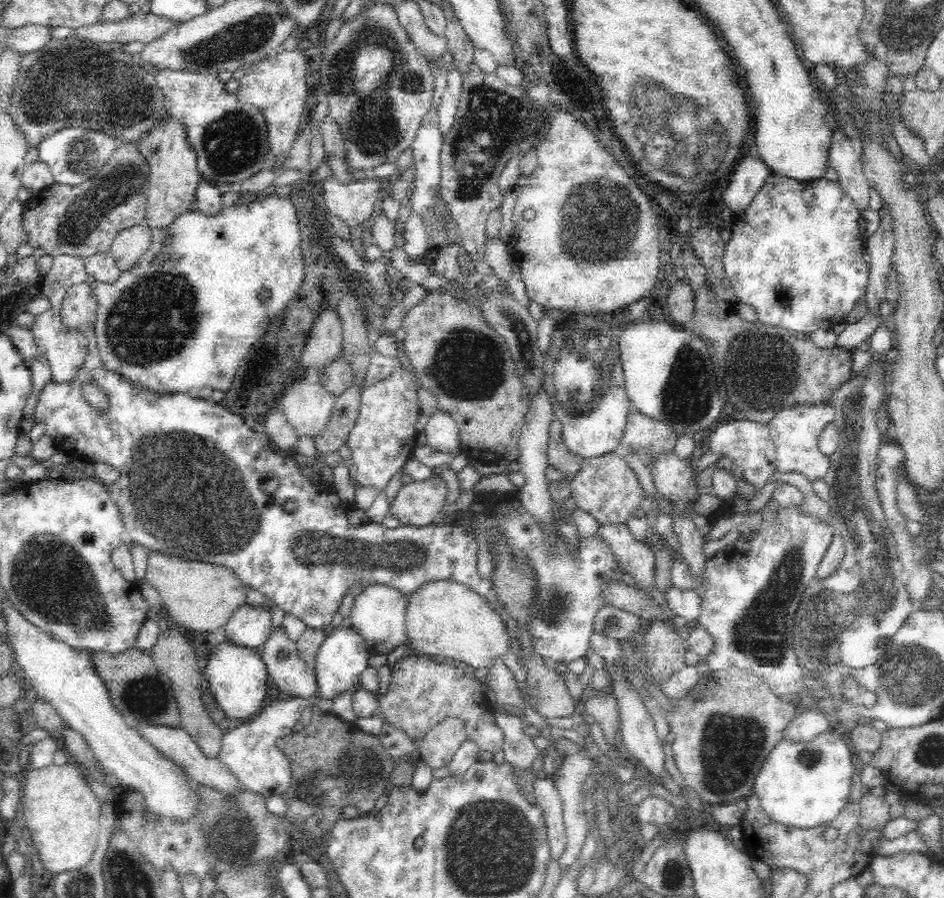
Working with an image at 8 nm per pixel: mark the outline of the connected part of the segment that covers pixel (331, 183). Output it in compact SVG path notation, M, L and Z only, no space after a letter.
M330 176L322 180L324 198L320 202L324 202L334 216L344 220L350 230L356 230L368 222L374 210L378 210L386 184L384 180L372 178L360 184L342 186L336 176Z

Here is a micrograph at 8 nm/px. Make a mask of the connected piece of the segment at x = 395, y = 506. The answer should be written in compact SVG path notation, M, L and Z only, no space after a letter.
M430 478L426 482L412 482L402 486L396 500L390 504L390 514L404 526L430 526L434 524L446 502L448 486L442 478Z

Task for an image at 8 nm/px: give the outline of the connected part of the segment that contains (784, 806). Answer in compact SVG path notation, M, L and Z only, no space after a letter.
M822 732L810 742L792 742L792 740L780 740L776 748L766 756L754 784L754 796L760 800L762 810L778 824L792 826L792 828L816 828L820 824L830 824L842 808L846 808L850 800L850 790L852 790L852 750L848 750L848 740L842 738L846 734L832 734L832 732Z

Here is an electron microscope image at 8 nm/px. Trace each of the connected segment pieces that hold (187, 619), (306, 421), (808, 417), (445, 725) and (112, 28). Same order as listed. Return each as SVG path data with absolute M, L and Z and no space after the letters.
M148 552L148 568L146 582L158 590L162 598L162 606L168 610L168 616L178 624L186 626L186 630L198 630L214 634L218 628L226 626L234 612L246 604L248 588L238 582L234 572L222 568L218 564L204 562L188 562L182 558L174 558L170 554Z
M310 370L310 372L306 372L304 378L292 382L280 398L280 410L284 412L284 416L294 426L294 430L300 438L320 436L332 418L334 404L336 404L336 398L320 384L320 372L318 370Z
M794 404L776 412L776 416L768 422L770 438L776 446L776 470L784 472L802 472L810 482L824 478L830 470L830 456L824 456L818 446L818 436L822 430L832 424L836 418L834 408L828 404Z
M446 718L418 742L418 754L422 762L432 770L438 770L442 766L450 766L464 740L468 740L464 722L458 718Z
M134 14L130 18L124 18L120 22L100 22L100 24L92 24L92 26L80 26L80 28L74 28L74 36L76 40L82 40L82 42L90 42L90 44L132 44L132 42L142 42L142 46L146 48L152 40L156 38L162 38L162 34L168 34L172 26L178 26L178 24L172 24L170 20L164 20L164 18L156 18L154 14Z

